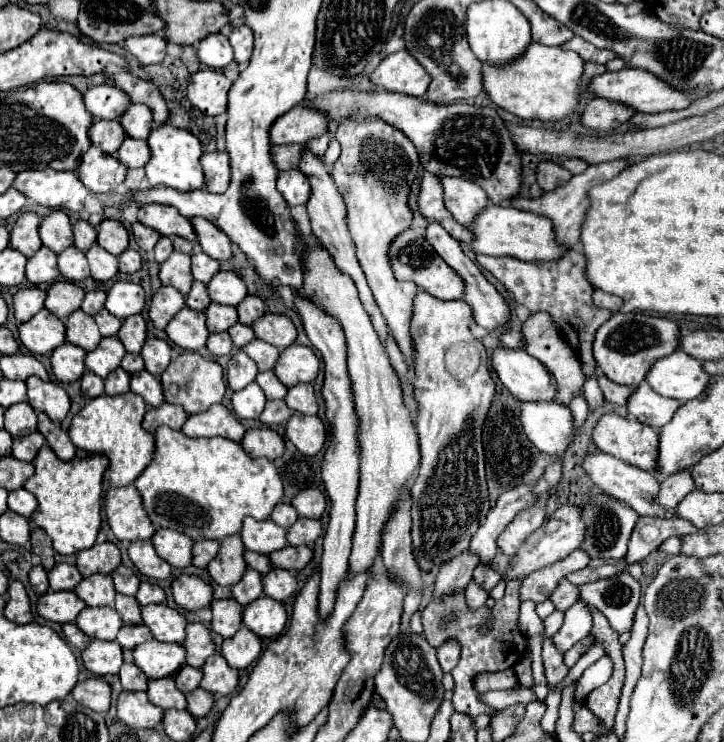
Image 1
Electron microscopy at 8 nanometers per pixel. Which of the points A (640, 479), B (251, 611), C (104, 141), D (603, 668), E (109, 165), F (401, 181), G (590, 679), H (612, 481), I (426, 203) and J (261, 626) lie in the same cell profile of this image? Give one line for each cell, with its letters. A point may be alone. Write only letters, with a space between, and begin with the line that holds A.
A H
B J
C
D G
E
F
I

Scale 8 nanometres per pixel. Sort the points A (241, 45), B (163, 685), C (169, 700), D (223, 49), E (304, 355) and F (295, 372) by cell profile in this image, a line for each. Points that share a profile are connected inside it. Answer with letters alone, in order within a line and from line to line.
A
B C
D
E F

